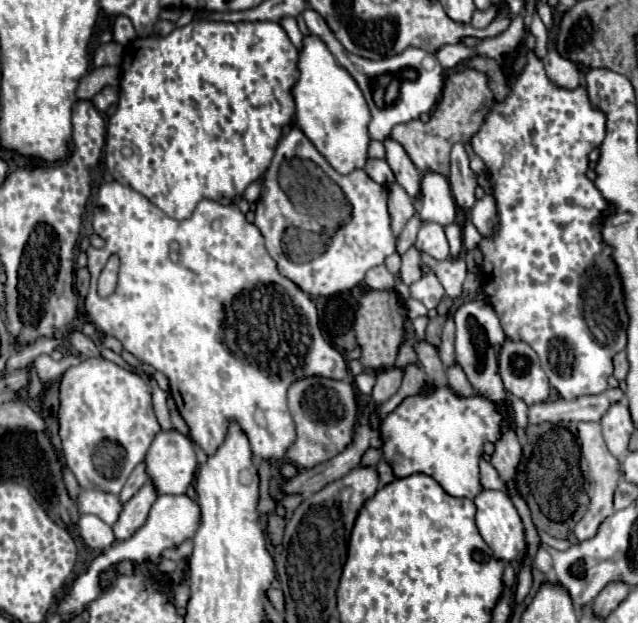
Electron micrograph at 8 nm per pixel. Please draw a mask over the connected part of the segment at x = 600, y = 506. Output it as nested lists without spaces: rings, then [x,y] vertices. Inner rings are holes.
[[[579,423],[579,445],[583,447],[581,453],[583,457],[587,459],[589,463],[589,471],[591,471],[591,481],[593,485],[589,485],[589,507],[587,507],[587,513],[583,515],[583,519],[575,525],[575,535],[577,539],[585,541],[585,539],[593,539],[597,535],[597,529],[599,525],[615,513],[613,509],[613,493],[615,493],[615,487],[617,483],[621,481],[621,475],[619,475],[619,461],[613,459],[613,455],[609,453],[605,441],[603,441],[603,435],[601,435],[601,425],[599,423]]]

